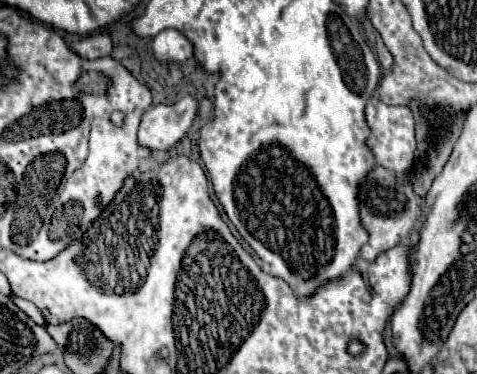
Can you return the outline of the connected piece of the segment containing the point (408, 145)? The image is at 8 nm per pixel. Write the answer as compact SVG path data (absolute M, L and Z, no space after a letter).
M372 96L366 104L366 122L370 128L366 146L372 150L376 164L400 174L408 174L414 166L414 150L416 150L412 112L408 112L406 106L388 106L376 96Z

